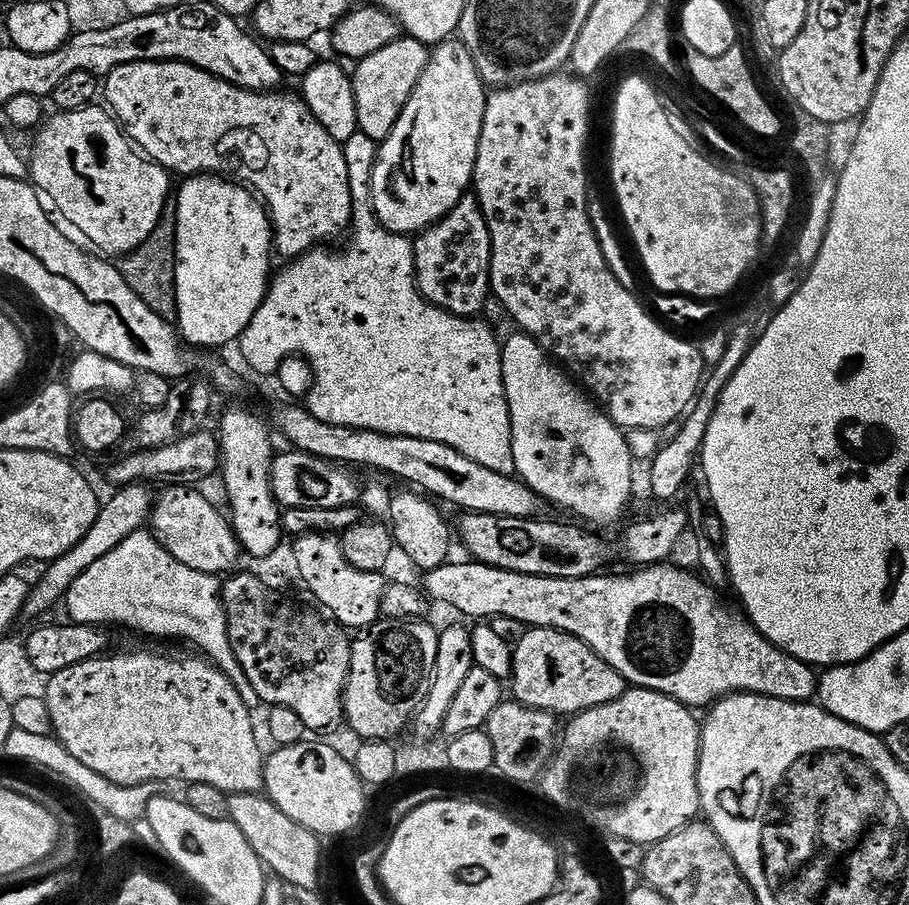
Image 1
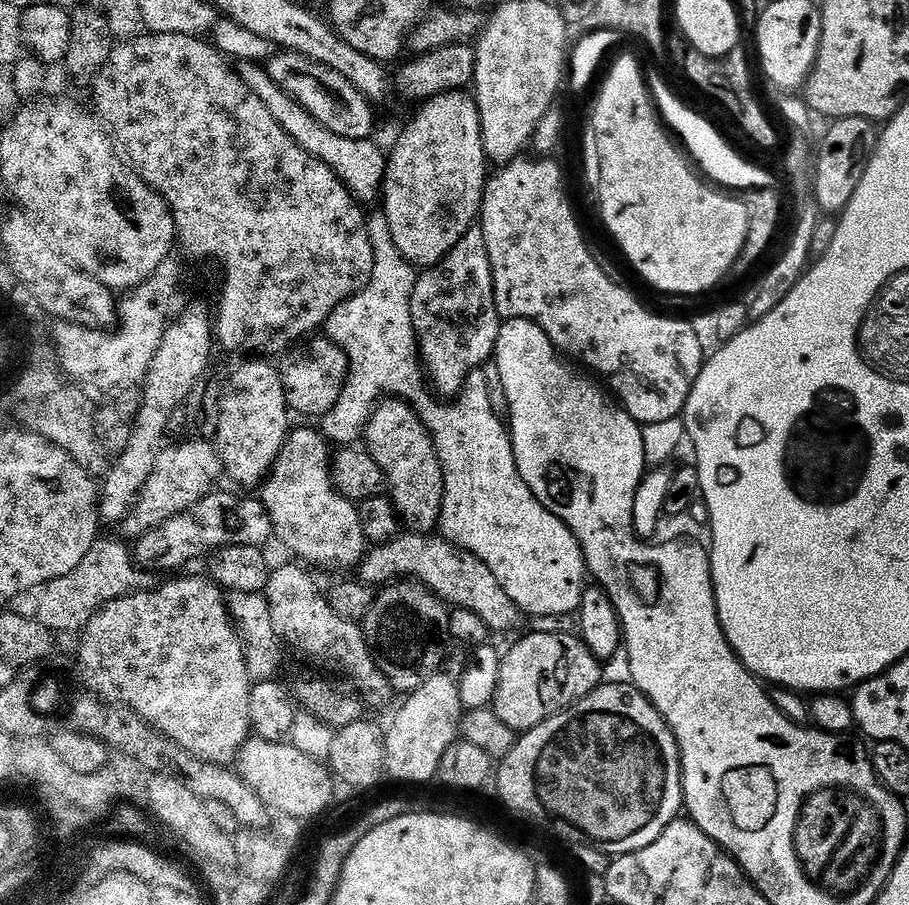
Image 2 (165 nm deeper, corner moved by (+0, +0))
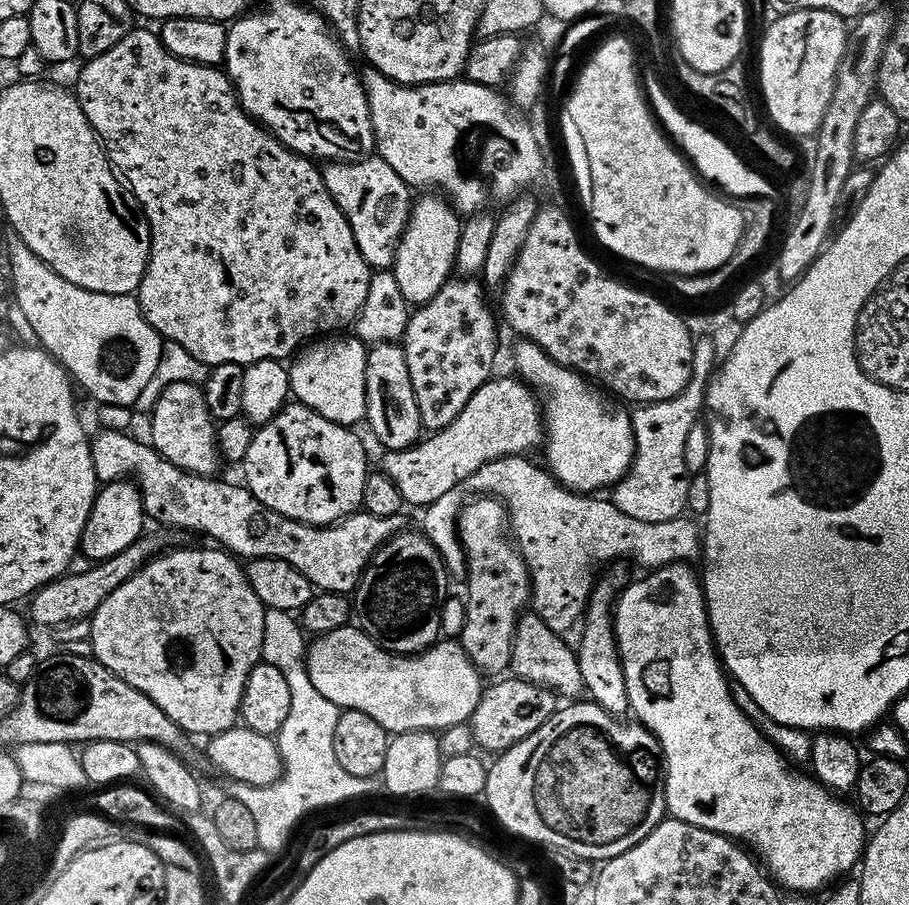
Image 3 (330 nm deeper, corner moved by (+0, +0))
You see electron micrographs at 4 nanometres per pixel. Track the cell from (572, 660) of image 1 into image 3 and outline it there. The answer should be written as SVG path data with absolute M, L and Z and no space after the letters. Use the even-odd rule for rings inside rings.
M515 678L497 680L500 680L497 684L492 684L489 688L487 685L481 691L480 701L470 721L476 748L481 753L499 754L510 746L522 742L522 738L534 734L534 730L538 730L542 722L549 720L558 707L556 693L548 688Z

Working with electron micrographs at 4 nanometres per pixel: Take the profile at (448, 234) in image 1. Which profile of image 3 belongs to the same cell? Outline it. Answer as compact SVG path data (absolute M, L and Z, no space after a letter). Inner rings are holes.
M450 278L442 290L430 298L430 302L419 305L408 317L402 347L406 354L406 366L410 370L410 386L414 386L414 398L418 402L420 423L425 429L450 426L450 422L462 414L462 406L470 402L474 390L478 390L478 386L493 375L492 367L496 364L496 320L484 295L486 289L479 279Z

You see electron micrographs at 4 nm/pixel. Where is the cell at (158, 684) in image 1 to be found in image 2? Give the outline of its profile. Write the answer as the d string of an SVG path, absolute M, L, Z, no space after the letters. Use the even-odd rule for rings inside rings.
M184 574L173 575L176 576L173 580L168 580L165 584L158 585L157 588L149 586L143 590L130 592L126 596L114 598L103 604L101 608L97 608L94 615L85 622L78 633L78 639L80 639L80 645L76 648L76 660L80 663L78 676L79 679L80 676L84 679L82 684L87 691L96 693L101 700L125 704L127 708L133 708L151 728L158 729L166 738L178 742L178 746L182 746L182 750L190 750L190 754L202 758L206 762L228 766L235 761L241 746L250 739L248 719L250 718L252 684L249 681L248 667L244 661L244 646L240 643L240 638L237 636L229 617L226 596L220 585L204 574L201 574L201 576L180 575Z

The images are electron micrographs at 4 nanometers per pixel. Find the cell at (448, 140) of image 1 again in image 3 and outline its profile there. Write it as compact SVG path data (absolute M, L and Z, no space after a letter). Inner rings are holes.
M424 194L415 201L412 213L408 215L408 225L396 247L396 259L390 271L402 290L402 298L410 306L430 302L438 290L453 275L456 266L456 251L462 223L461 213L440 194Z

